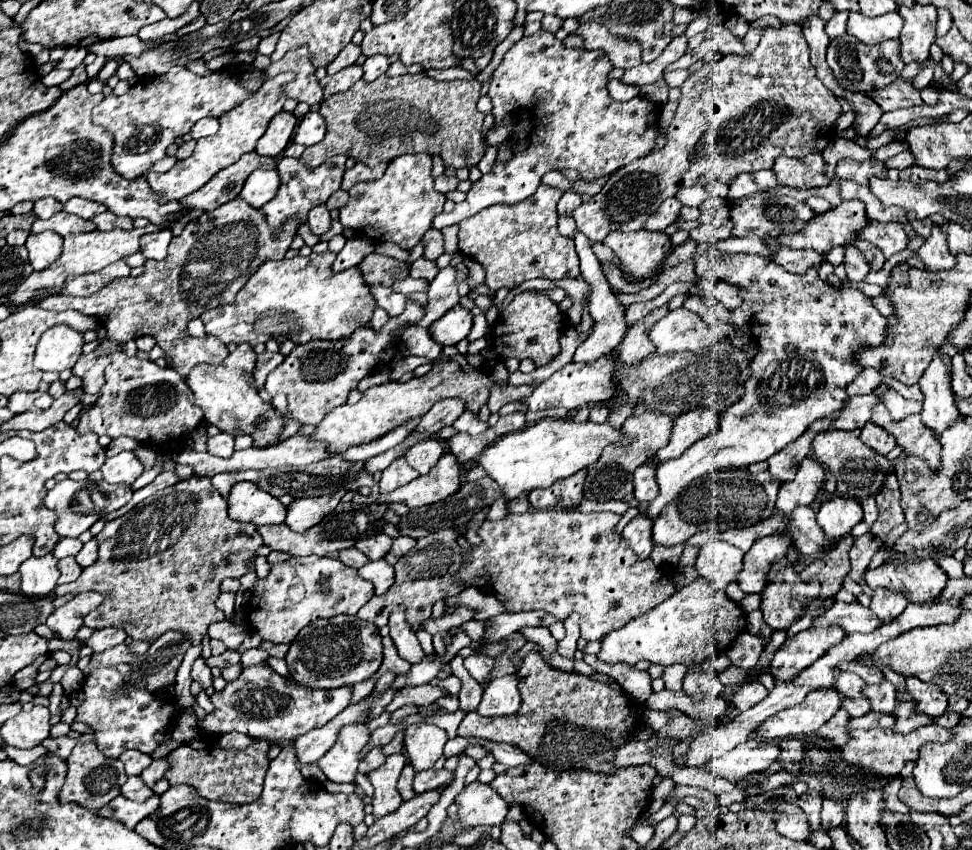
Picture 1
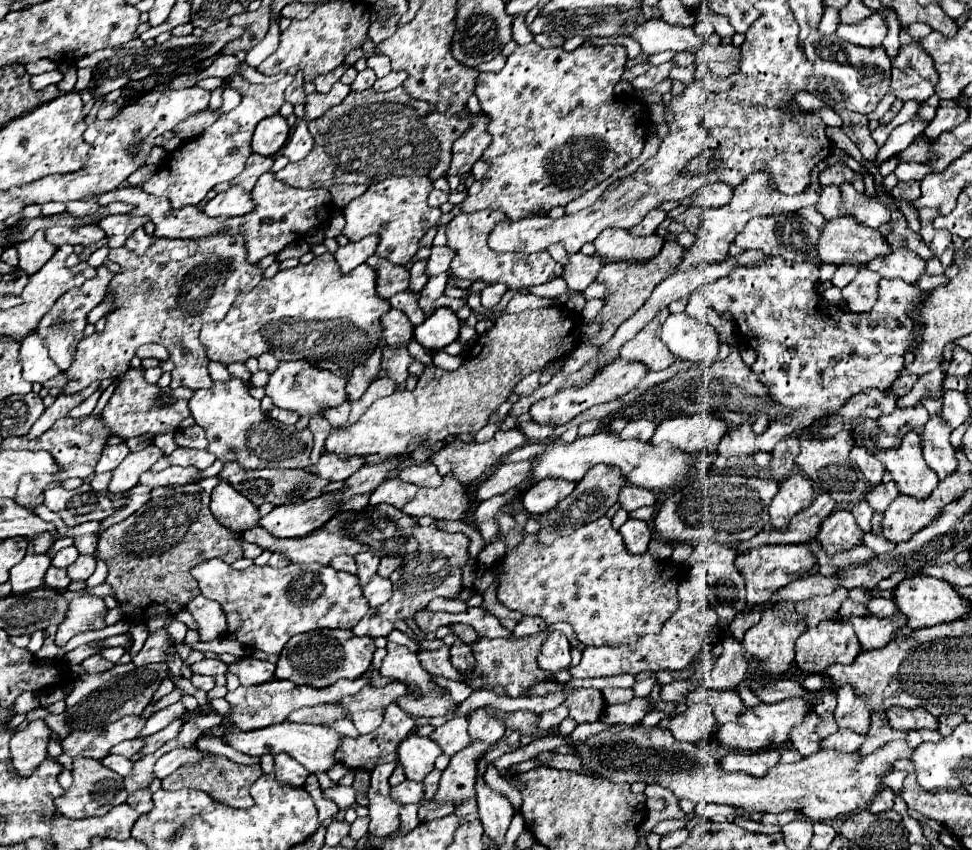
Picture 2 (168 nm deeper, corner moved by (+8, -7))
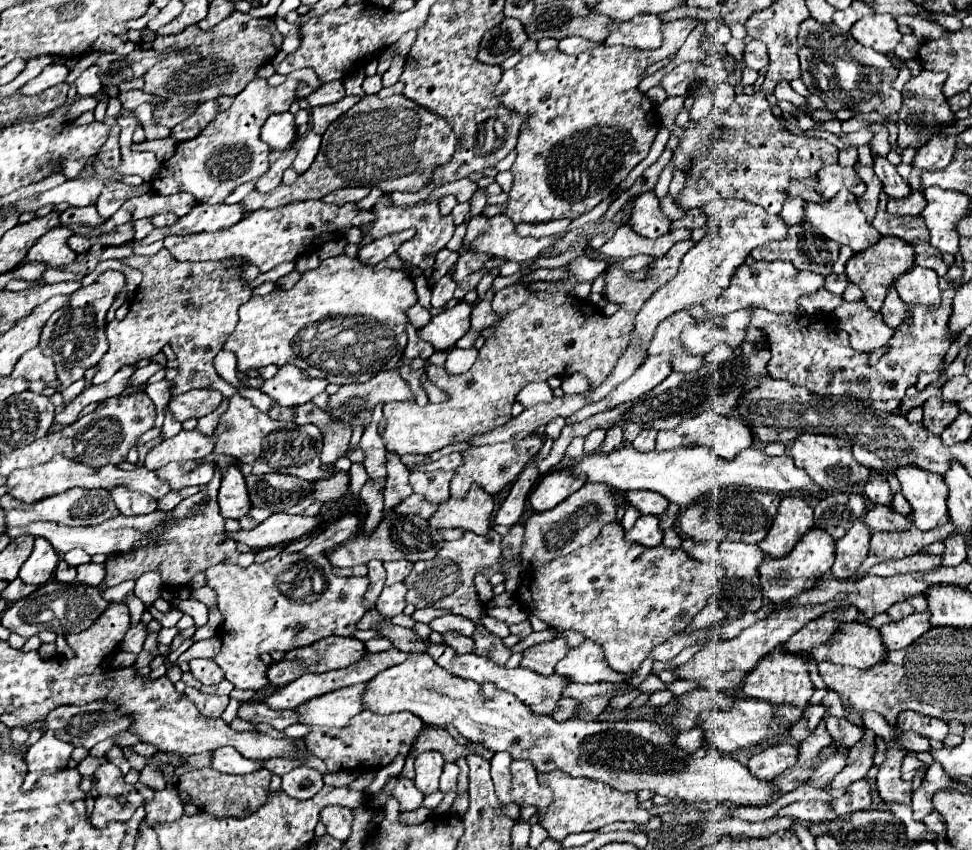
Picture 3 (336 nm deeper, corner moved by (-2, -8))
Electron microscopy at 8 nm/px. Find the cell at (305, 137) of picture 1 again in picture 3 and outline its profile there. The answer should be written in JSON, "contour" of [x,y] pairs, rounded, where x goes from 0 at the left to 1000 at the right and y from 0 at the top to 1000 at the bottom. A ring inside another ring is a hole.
{"contour":[[[321,152],[315,154],[315,159],[313,159],[313,161],[309,164],[309,168],[307,168],[307,182],[305,182],[300,196],[302,196],[307,204],[313,204],[313,201],[321,194],[327,175],[329,175],[329,159],[323,156]]]}

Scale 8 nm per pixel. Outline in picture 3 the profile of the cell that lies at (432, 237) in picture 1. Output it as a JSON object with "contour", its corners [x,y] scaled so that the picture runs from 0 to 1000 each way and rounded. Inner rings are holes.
{"contour":[[[475,295],[475,298],[471,300],[469,312],[463,316],[465,328],[467,328],[469,333],[473,333],[473,331],[475,331],[479,324],[488,321],[488,319],[490,319],[490,314],[494,314],[494,309],[498,309],[498,305],[500,305],[500,300],[498,300],[498,298]]]}

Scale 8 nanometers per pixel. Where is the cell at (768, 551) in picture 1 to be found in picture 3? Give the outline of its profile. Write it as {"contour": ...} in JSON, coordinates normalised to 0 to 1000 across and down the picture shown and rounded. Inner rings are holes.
{"contour":[[[837,620],[817,641],[817,646],[809,655],[805,655],[805,658],[786,655],[786,660],[780,667],[784,700],[790,707],[794,707],[796,712],[809,709],[811,705],[840,691],[842,684],[854,672],[856,662],[858,662],[858,634],[854,629],[850,629],[848,625]]]}

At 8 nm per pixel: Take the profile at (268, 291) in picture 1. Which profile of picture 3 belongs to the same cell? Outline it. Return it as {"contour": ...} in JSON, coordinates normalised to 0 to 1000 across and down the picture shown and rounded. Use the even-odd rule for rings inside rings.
{"contour":[[[356,300],[340,302],[329,307],[329,312],[321,319],[315,319],[309,331],[292,342],[284,338],[276,347],[261,347],[247,361],[247,378],[243,387],[230,404],[230,413],[239,413],[245,422],[245,436],[253,439],[257,434],[270,434],[278,427],[290,432],[300,427],[319,444],[331,444],[337,451],[360,453],[374,451],[387,441],[387,436],[395,436],[395,432],[403,432],[414,420],[418,408],[418,364],[428,356],[426,331],[407,316],[391,316],[387,319],[381,312],[370,312],[370,307],[360,305]]]}

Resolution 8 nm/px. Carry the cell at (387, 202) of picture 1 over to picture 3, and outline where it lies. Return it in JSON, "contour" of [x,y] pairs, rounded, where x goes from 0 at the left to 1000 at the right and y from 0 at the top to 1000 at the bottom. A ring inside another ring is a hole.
{"contour":[[[395,227],[381,248],[385,251],[385,260],[372,269],[374,279],[379,276],[381,281],[391,281],[395,276],[416,272],[420,267],[428,269],[428,276],[422,284],[412,288],[409,300],[412,300],[412,305],[416,305],[416,309],[432,314],[432,316],[444,316],[447,300],[465,281],[465,274],[467,274],[467,267],[469,267],[467,260],[465,260],[465,253],[453,253],[451,251],[451,236],[436,236],[436,239],[430,239],[430,241],[424,241],[424,244],[405,241],[401,229]]]}

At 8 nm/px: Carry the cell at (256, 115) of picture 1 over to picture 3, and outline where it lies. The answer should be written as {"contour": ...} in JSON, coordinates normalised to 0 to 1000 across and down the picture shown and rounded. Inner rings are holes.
{"contour":[[[259,93],[249,109],[243,112],[239,126],[226,133],[204,161],[187,166],[181,180],[165,196],[160,211],[156,211],[156,222],[165,229],[179,229],[191,225],[200,229],[202,239],[228,239],[241,220],[263,213],[272,201],[276,201],[278,173],[267,164],[267,152],[280,133],[290,133],[298,128],[302,119],[307,95],[294,93],[288,102],[278,102],[274,93]]]}

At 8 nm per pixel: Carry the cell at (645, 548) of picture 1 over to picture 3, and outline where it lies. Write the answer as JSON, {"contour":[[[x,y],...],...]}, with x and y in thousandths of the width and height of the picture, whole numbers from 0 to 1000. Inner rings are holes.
{"contour":[[[660,606],[656,615],[644,627],[646,636],[652,636],[663,644],[675,644],[681,639],[681,622],[677,620],[675,606]]]}

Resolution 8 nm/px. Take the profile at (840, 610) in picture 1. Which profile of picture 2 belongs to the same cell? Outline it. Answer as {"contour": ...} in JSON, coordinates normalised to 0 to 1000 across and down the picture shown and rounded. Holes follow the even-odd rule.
{"contour":[[[922,720],[914,727],[899,727],[899,725],[877,725],[870,727],[872,734],[877,734],[877,739],[881,741],[881,748],[887,758],[889,765],[899,765],[899,762],[907,762],[914,755],[918,755],[924,746],[924,741],[928,736],[932,736],[932,722]]]}

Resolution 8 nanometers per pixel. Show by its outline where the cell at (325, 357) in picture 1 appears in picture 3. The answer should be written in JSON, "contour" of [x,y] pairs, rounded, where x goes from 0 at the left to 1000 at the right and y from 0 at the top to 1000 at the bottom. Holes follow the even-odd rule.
{"contour":[[[292,429],[286,439],[270,453],[270,460],[276,462],[290,479],[305,479],[321,472],[325,465],[333,462],[337,455],[335,446],[315,444],[305,429]]]}

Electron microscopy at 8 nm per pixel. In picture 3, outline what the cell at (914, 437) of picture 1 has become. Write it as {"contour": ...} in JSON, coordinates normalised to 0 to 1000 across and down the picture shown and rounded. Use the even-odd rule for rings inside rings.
{"contour":[[[928,547],[922,552],[922,561],[928,571],[928,580],[938,594],[938,608],[944,622],[955,625],[975,613],[973,585],[975,575],[971,561],[944,547]]]}

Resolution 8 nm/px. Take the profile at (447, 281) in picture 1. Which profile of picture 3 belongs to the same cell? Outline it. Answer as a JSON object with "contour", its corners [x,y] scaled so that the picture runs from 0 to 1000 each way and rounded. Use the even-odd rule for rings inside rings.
{"contour":[[[457,324],[444,340],[444,361],[457,361],[465,352],[467,340],[469,340],[469,333],[465,331],[465,326]]]}

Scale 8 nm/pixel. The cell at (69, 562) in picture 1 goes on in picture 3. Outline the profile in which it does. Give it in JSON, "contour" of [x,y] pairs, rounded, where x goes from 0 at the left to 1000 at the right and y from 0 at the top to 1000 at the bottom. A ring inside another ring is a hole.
{"contour":[[[62,660],[56,679],[58,679],[58,684],[62,684],[62,686],[76,686],[76,684],[78,684],[78,669],[76,669],[76,667],[70,667],[70,662]]]}

